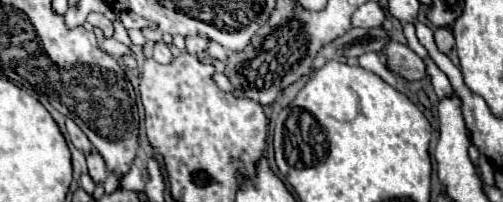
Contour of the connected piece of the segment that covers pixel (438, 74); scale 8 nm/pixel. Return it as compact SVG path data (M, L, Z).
M426 59L426 65L428 65L428 75L430 75L430 79L432 79L432 85L434 85L434 91L436 91L436 95L440 97L440 99L446 99L446 97L452 97L452 85L450 85L450 81L448 81L448 77L430 61L430 59Z

